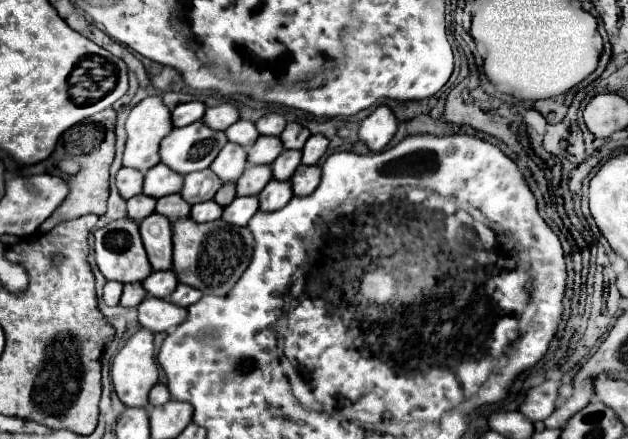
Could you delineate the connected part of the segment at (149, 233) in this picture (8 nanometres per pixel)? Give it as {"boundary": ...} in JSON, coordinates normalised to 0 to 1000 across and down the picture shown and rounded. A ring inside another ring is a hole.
{"boundary":[[[256,487],[234,492],[225,510],[225,542],[240,597],[244,615],[266,615],[272,610],[272,506]]]}

